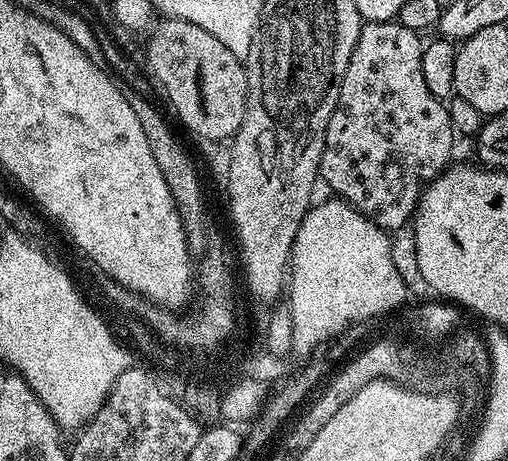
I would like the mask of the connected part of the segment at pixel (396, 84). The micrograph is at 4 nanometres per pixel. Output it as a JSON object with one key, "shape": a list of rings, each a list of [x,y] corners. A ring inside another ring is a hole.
{"shape":[[[385,20],[384,22],[366,22],[363,23],[362,33],[356,42],[356,50],[352,50],[352,58],[348,62],[348,70],[344,70],[344,78],[340,86],[338,95],[338,108],[328,118],[326,127],[326,137],[324,138],[324,154],[318,167],[321,183],[327,184],[331,188],[333,195],[337,199],[344,200],[351,204],[357,212],[363,212],[374,224],[387,230],[402,228],[411,223],[414,211],[418,208],[418,200],[422,197],[422,192],[428,184],[431,184],[436,177],[449,168],[452,163],[450,155],[454,152],[454,140],[456,133],[452,121],[450,120],[447,105],[428,90],[428,85],[424,82],[424,70],[422,69],[422,50],[424,47],[423,37],[417,32],[408,30],[408,26],[399,24],[394,20]]]}

